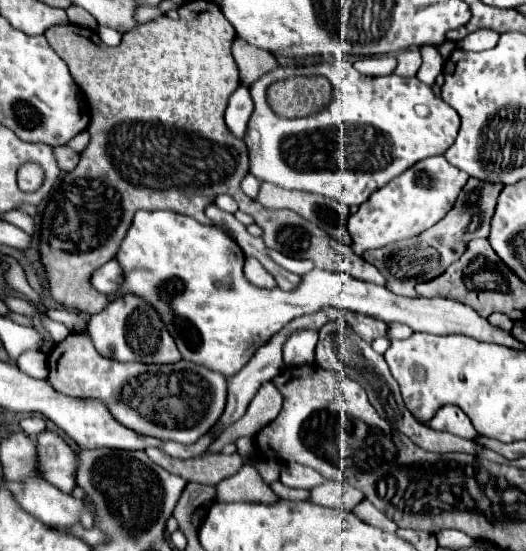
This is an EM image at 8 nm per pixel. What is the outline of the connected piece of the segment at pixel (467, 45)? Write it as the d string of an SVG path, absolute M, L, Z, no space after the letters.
M477 30L477 32L471 32L467 34L461 42L459 42L459 48L461 50L473 50L473 52L481 52L481 50L489 50L497 44L499 40L499 32L495 30Z

